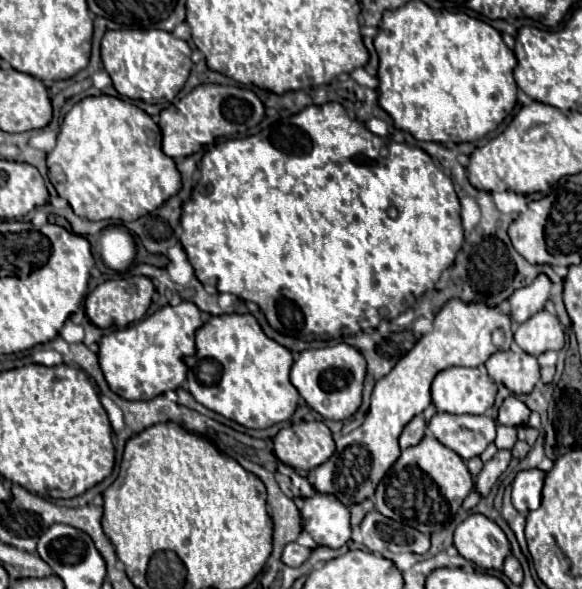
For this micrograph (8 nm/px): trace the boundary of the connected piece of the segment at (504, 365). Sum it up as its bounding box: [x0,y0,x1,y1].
[487,352,539,394]

